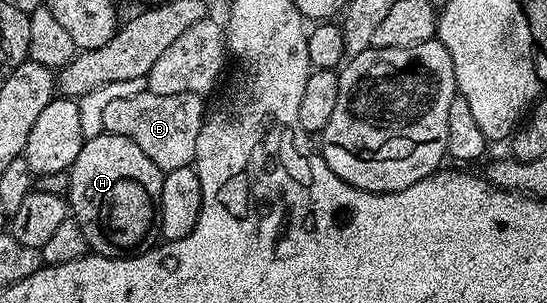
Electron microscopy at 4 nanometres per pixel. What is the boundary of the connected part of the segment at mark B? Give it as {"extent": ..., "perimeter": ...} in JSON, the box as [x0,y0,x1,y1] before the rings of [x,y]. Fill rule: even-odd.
{"extent":[102,90,205,173],"perimeter":[[[142,90],[130,97],[118,97],[102,109],[102,125],[109,135],[126,137],[158,165],[165,173],[174,169],[193,166],[198,145],[198,133],[204,124],[205,100],[194,93],[174,93],[159,95],[150,90]]]}

